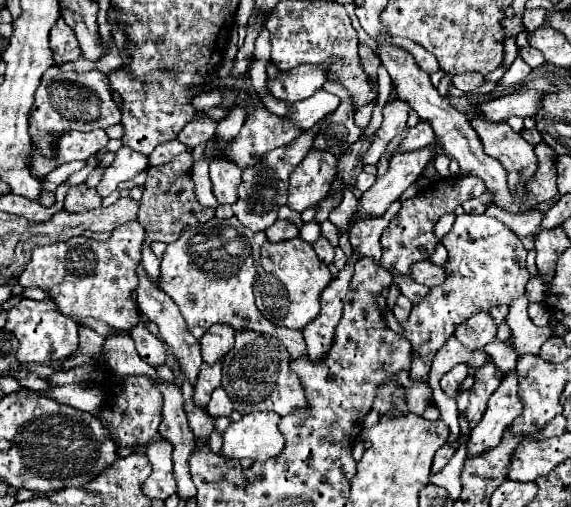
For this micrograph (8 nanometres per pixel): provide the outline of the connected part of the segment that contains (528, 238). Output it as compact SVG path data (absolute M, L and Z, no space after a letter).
M491 204L485 212L487 216L493 216L497 220L501 220L503 224L507 224L511 228L511 232L515 232L519 236L519 240L523 242L523 246L527 250L533 250L533 244L535 244L535 236L537 236L537 230L539 230L539 224L543 220L543 212L539 210L533 210L529 214L507 214L507 210L499 210L495 204Z

